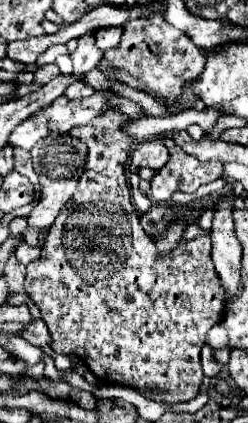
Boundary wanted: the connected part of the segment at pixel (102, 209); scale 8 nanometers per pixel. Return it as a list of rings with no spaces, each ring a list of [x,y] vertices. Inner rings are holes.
[[[105,112],[103,116],[99,116],[99,120],[91,120],[91,124],[85,124],[85,126],[79,126],[79,128],[73,128],[69,132],[71,138],[87,144],[87,160],[85,160],[85,168],[83,168],[83,174],[79,178],[79,184],[77,184],[77,194],[79,194],[79,204],[75,202],[69,202],[65,208],[61,208],[59,216],[55,218],[55,222],[51,224],[51,228],[47,230],[45,234],[45,242],[43,242],[43,248],[41,248],[41,256],[37,260],[33,260],[31,264],[27,264],[27,276],[25,276],[25,290],[29,292],[31,300],[39,306],[41,314],[43,314],[43,320],[51,332],[51,348],[59,354],[75,354],[77,358],[81,358],[85,362],[85,366],[103,382],[103,384],[121,384],[121,386],[133,386],[137,388],[139,392],[145,392],[145,390],[151,390],[151,388],[159,388],[159,390],[165,390],[167,394],[163,396],[155,396],[153,400],[157,402],[185,402],[185,400],[191,400],[197,396],[199,392],[199,386],[201,386],[201,380],[203,380],[203,370],[201,370],[201,360],[199,360],[199,354],[201,354],[201,348],[205,346],[205,334],[207,330],[211,328],[211,324],[215,324],[215,320],[221,318],[221,312],[223,312],[223,284],[221,284],[221,278],[219,274],[215,272],[213,268],[213,262],[211,262],[211,236],[209,234],[203,234],[199,238],[193,238],[189,240],[187,244],[183,246],[177,246],[173,250],[171,256],[167,258],[161,258],[157,254],[157,248],[153,244],[153,240],[143,232],[141,224],[139,224],[139,212],[133,204],[133,196],[131,196],[131,186],[127,182],[127,176],[125,176],[125,162],[129,158],[129,150],[133,146],[133,138],[127,136],[121,126],[125,124],[127,120],[123,120],[123,116],[119,116],[117,112]]]

